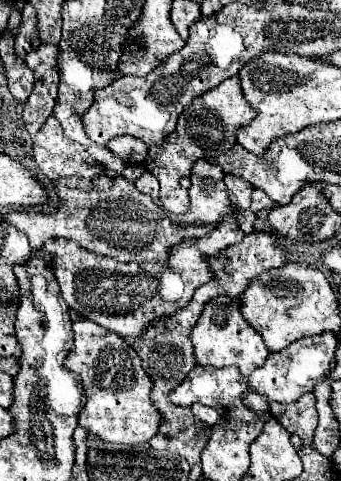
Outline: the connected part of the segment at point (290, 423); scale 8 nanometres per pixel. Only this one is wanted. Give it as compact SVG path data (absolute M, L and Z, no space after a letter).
M305 393L293 405L271 405L271 415L281 421L289 433L299 433L303 445L311 445L313 431L317 427L317 411L313 393Z

